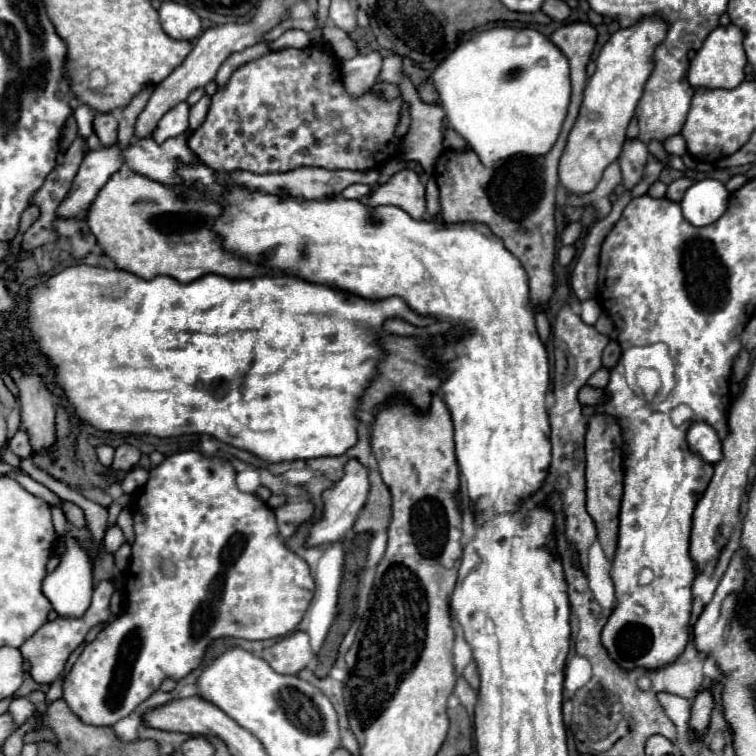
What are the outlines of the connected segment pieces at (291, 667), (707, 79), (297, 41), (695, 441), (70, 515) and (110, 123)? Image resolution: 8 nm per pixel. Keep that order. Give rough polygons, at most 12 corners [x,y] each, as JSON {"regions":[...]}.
{"regions":[[[295,631],[263,651],[283,675],[297,675],[315,653]],[[717,27],[689,65],[687,81],[735,89],[745,81],[743,31]],[[289,29],[269,43],[271,51],[289,47],[307,49],[311,43],[305,31]],[[707,423],[687,431],[691,451],[703,461],[721,459],[721,441]],[[61,501],[61,511],[75,527],[85,527],[83,511],[71,503]],[[97,113],[93,131],[105,147],[117,139],[117,119]]]}

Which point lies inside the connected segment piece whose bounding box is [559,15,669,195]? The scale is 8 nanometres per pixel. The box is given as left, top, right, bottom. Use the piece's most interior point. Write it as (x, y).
(626, 61)

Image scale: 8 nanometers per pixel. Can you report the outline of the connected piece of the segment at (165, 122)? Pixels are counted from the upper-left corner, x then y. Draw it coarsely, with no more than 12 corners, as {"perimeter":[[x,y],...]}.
{"perimeter":[[189,105],[167,111],[151,137],[163,143],[187,129]]}

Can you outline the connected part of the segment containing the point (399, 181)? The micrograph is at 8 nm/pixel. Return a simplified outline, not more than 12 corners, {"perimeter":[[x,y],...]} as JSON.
{"perimeter":[[411,169],[395,173],[367,199],[369,209],[397,205],[423,221],[425,185]]}

